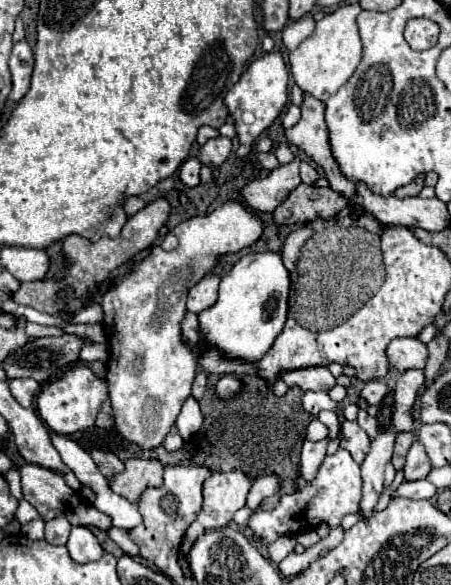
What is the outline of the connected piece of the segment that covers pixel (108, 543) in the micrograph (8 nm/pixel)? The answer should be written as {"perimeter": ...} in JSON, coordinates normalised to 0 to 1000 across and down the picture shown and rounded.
{"perimeter":[[[206,904],[206,908],[211,908],[211,915],[215,915],[224,935],[228,935],[237,945],[246,945],[246,949],[255,949],[255,952],[268,952],[268,949],[273,949],[268,935],[259,935],[259,932],[246,925],[246,918],[242,918],[237,911],[228,911],[228,908],[220,908],[220,904]]]}

